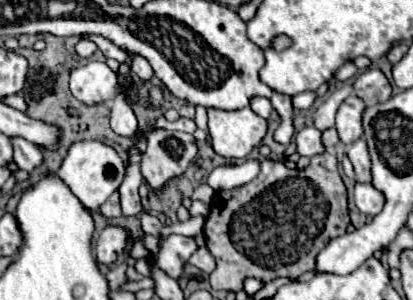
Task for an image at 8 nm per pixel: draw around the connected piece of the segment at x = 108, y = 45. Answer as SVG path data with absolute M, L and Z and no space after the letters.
M85 34L82 38L91 40L95 42L98 48L105 55L106 59L112 58L117 60L120 64L127 63L131 69L131 56L119 49L115 44L113 44L109 39L104 38L99 35Z

